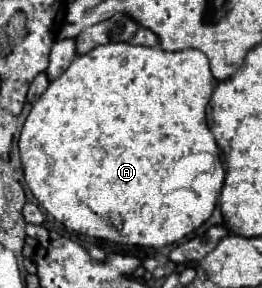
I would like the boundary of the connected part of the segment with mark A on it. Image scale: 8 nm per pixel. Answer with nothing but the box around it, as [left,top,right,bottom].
[19,42,225,248]

